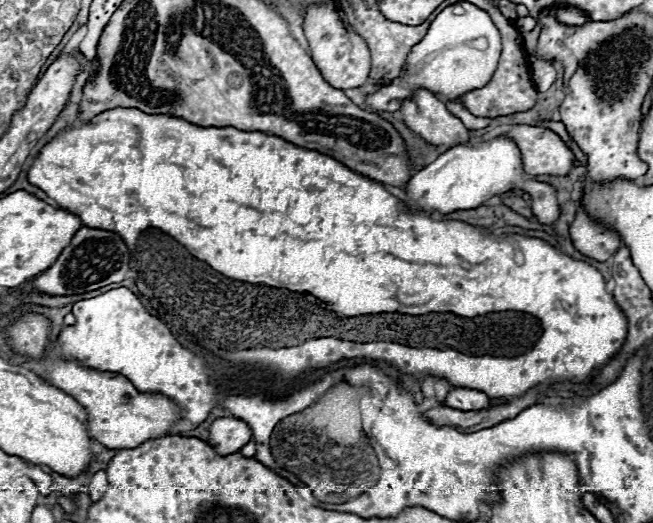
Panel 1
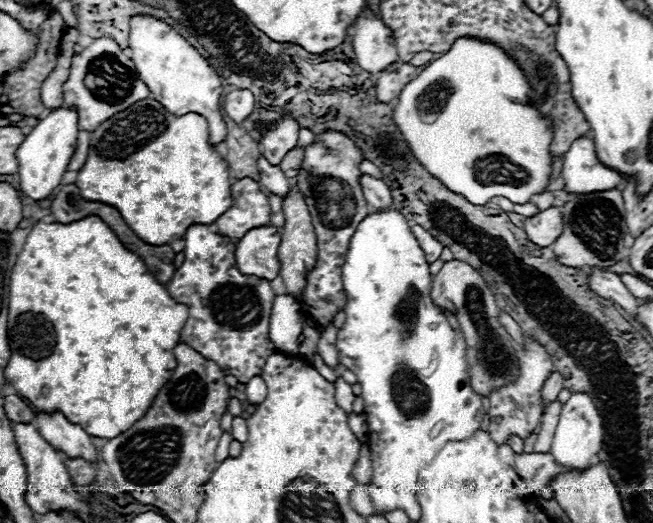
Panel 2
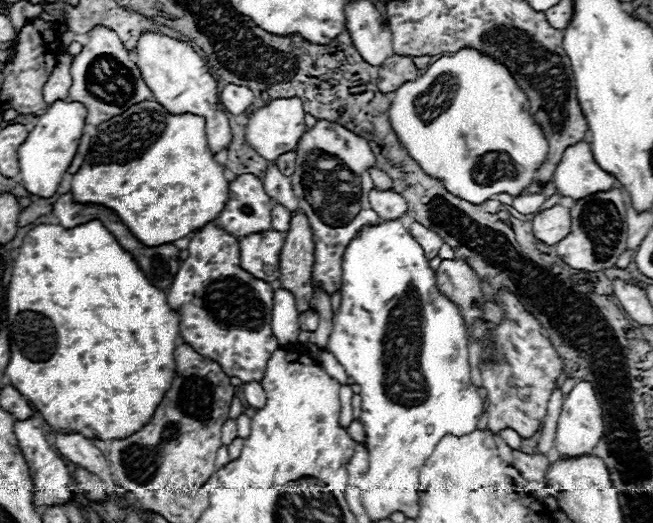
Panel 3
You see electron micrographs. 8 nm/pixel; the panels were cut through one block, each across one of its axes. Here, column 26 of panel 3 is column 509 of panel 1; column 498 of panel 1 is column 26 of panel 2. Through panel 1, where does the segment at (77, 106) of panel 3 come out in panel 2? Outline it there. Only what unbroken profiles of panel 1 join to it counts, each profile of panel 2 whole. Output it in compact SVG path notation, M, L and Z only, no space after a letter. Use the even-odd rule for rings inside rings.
M60 106L54 108L46 118L38 120L32 132L24 138L24 142L16 150L16 158L18 158L20 190L28 198L44 200L60 184L62 174L66 172L68 162L76 150L76 134L78 134L78 110Z

